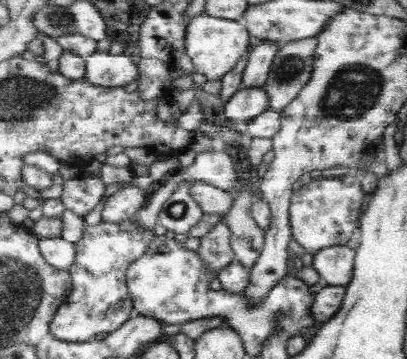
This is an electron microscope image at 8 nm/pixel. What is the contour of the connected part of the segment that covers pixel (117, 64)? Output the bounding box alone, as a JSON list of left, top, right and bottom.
[84,51,140,87]

